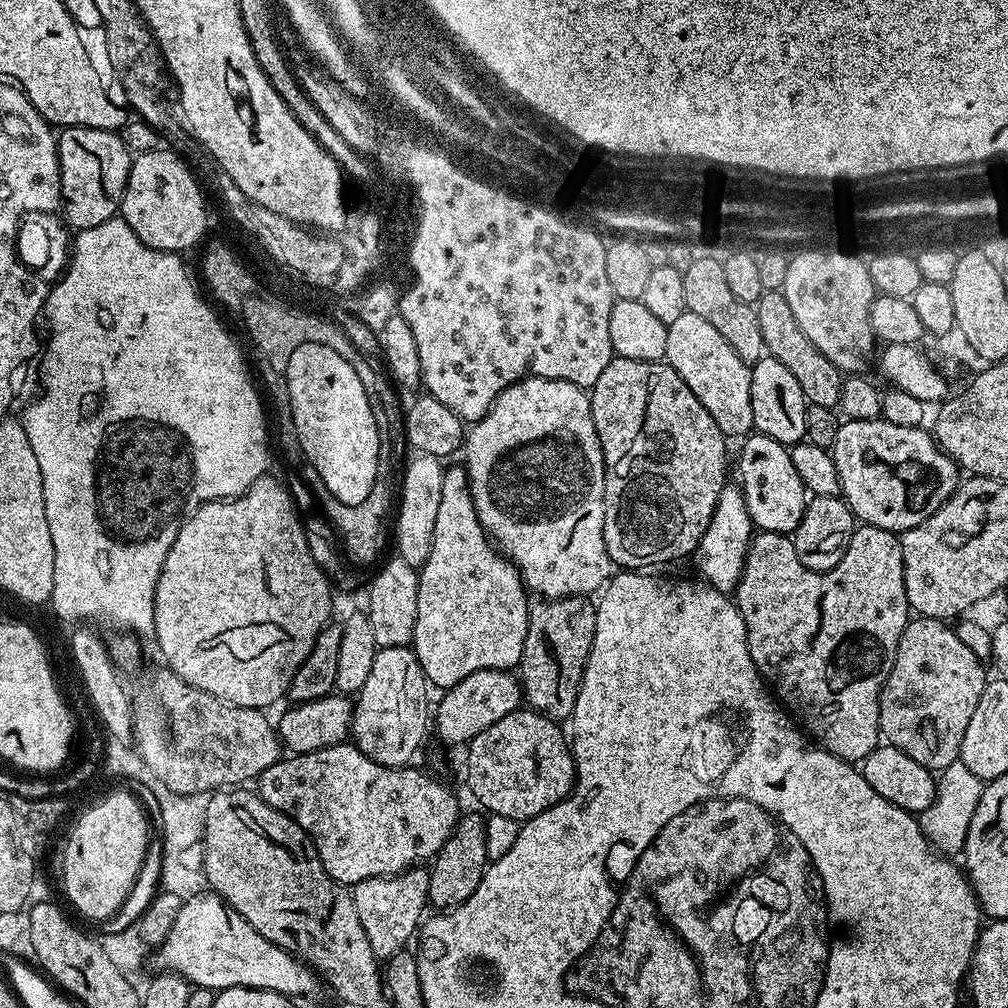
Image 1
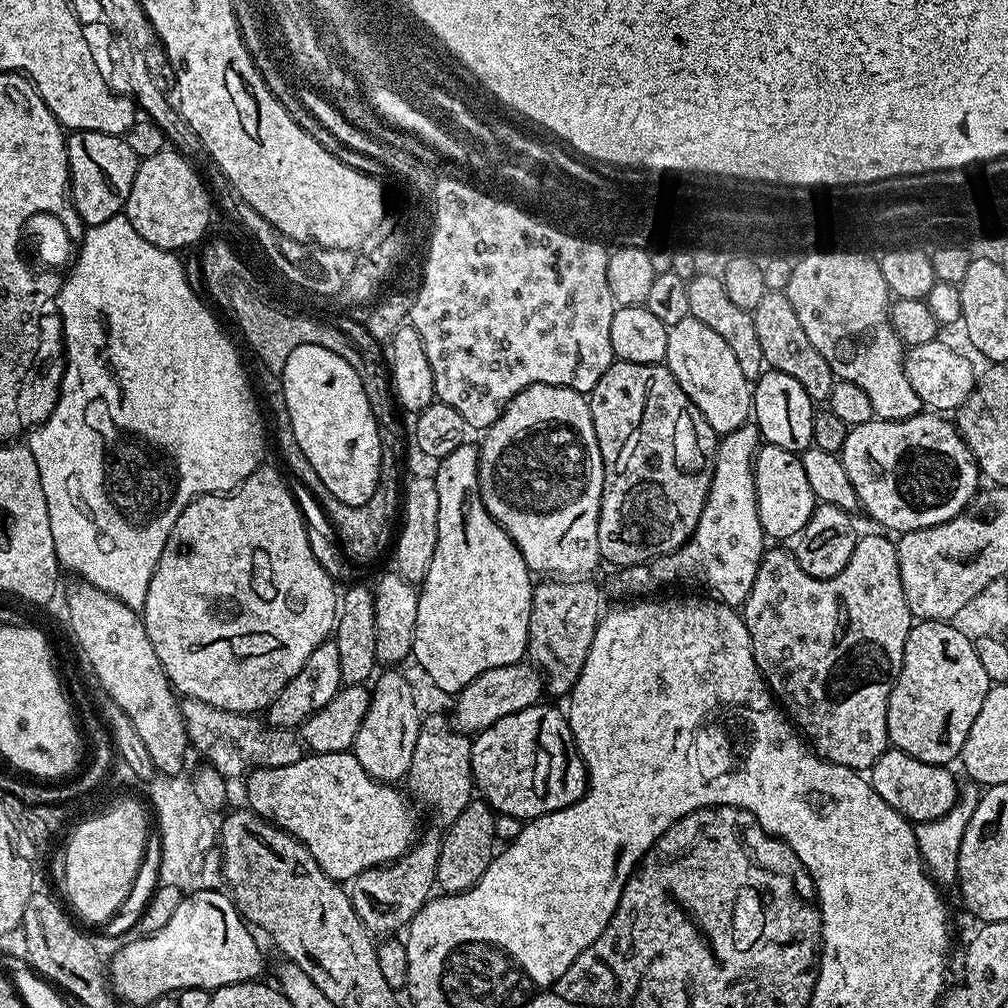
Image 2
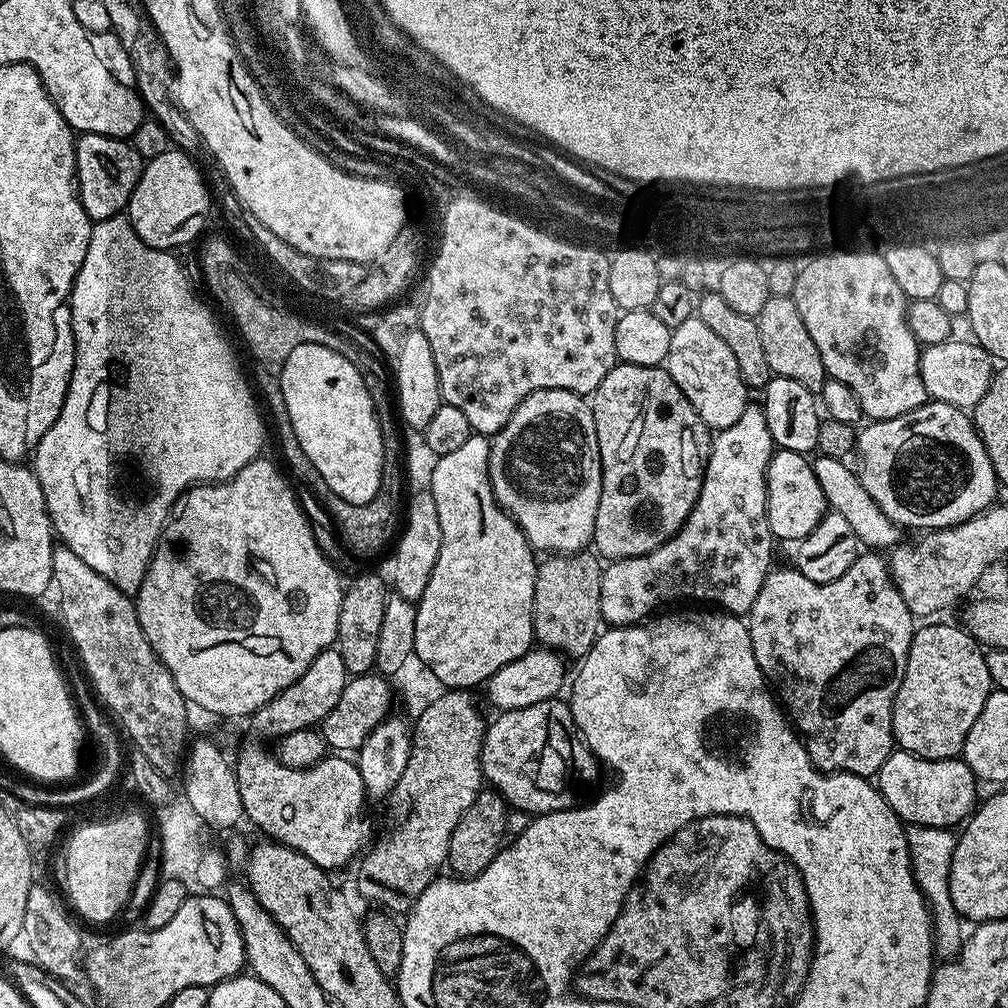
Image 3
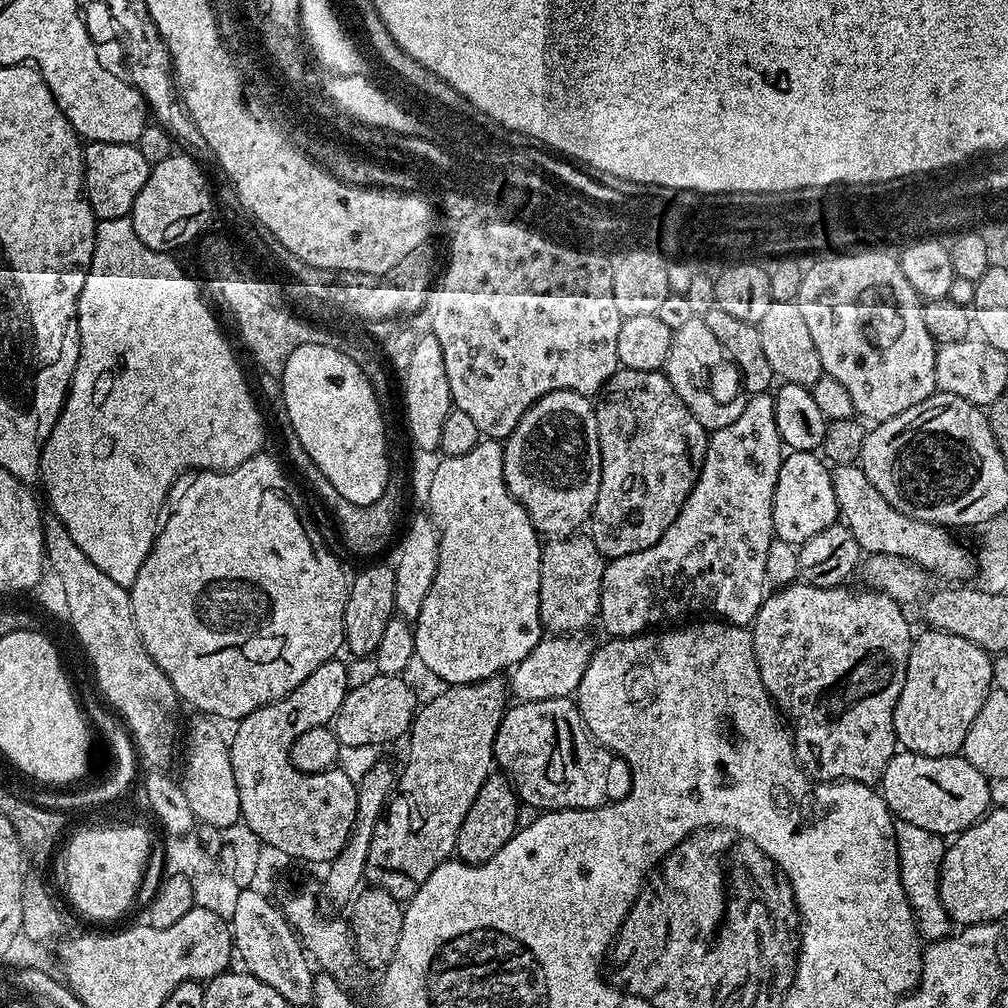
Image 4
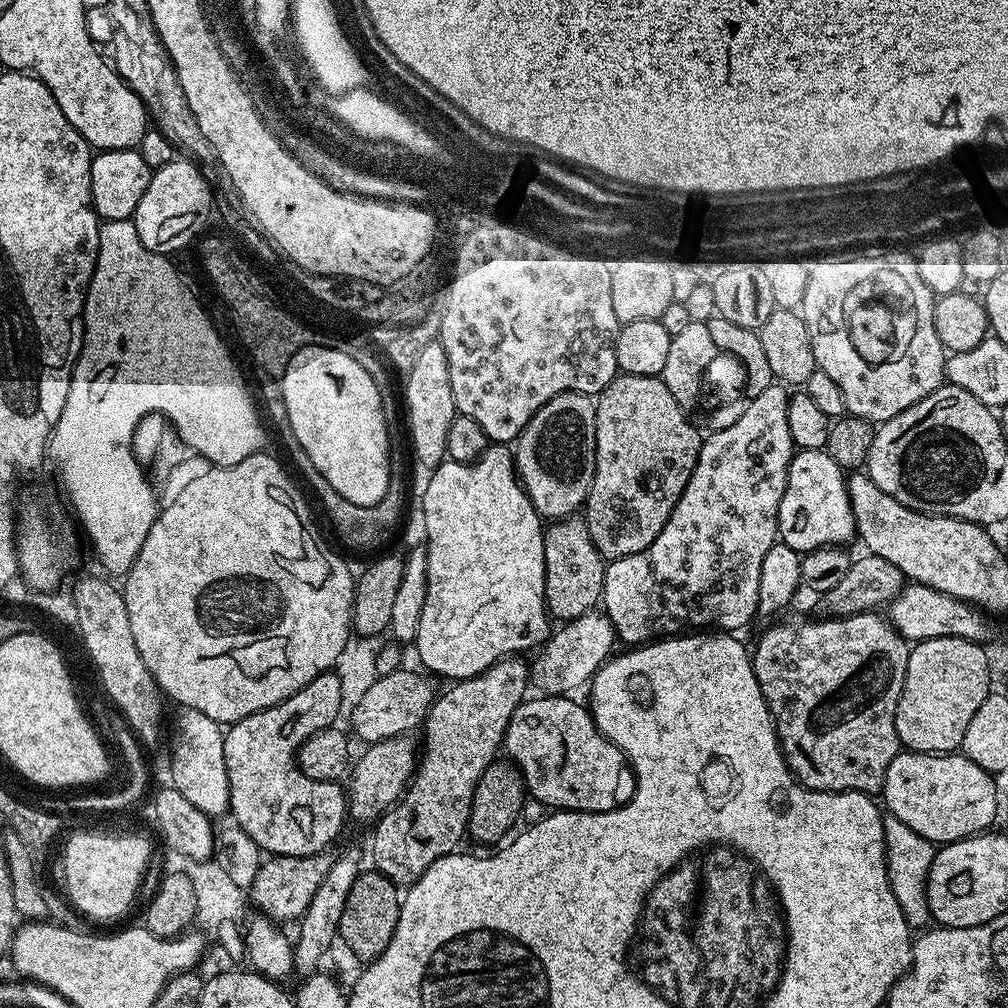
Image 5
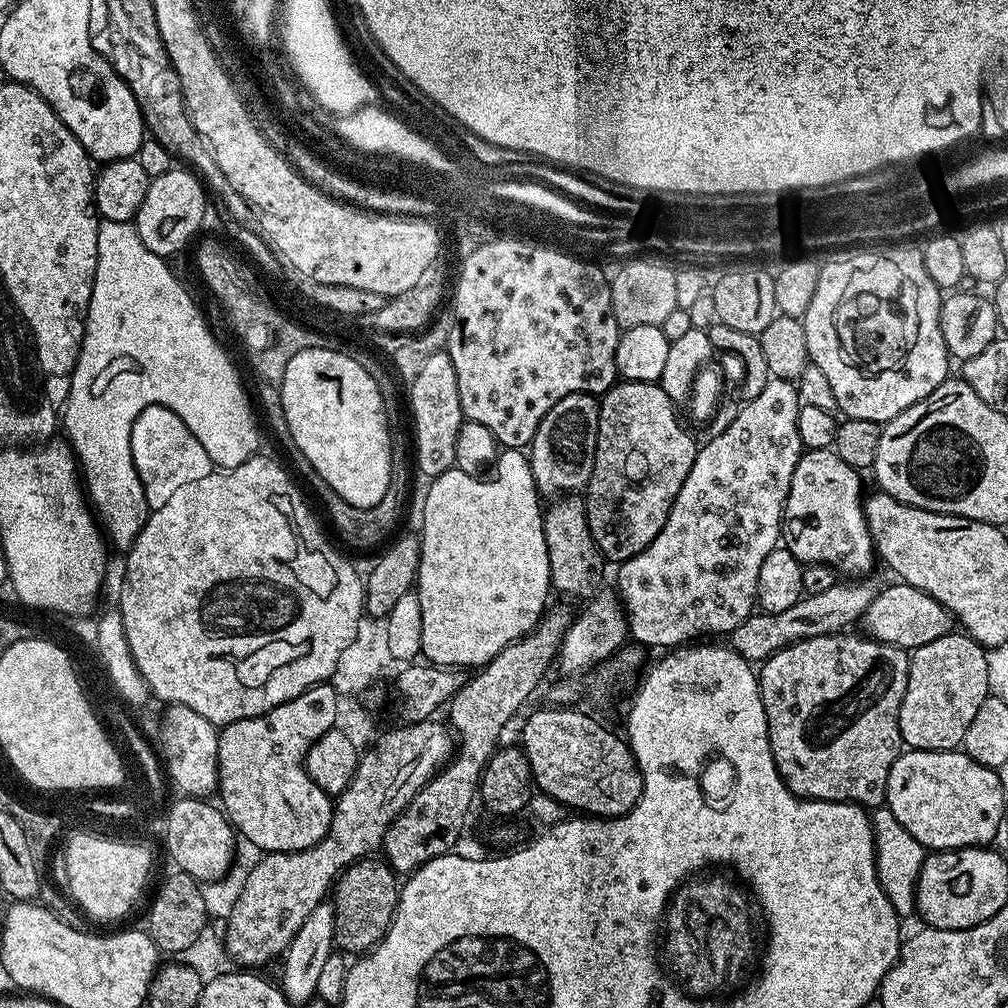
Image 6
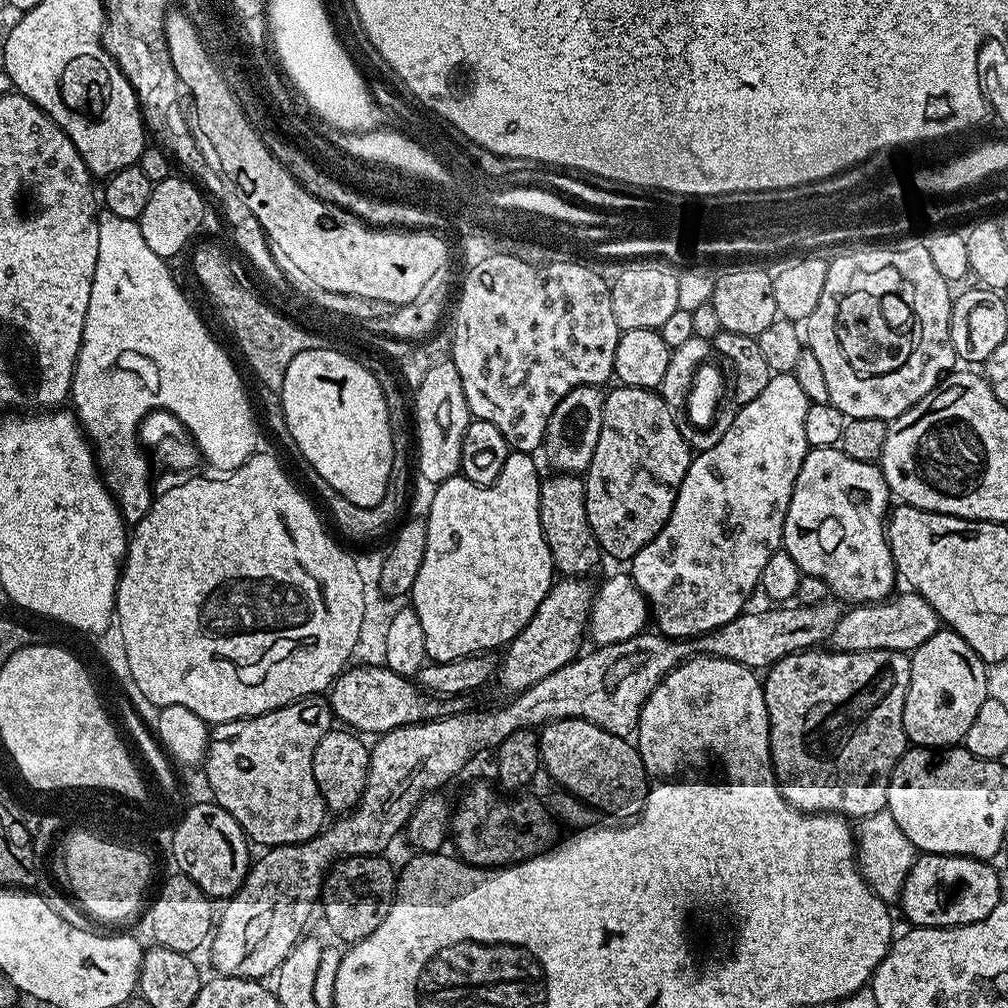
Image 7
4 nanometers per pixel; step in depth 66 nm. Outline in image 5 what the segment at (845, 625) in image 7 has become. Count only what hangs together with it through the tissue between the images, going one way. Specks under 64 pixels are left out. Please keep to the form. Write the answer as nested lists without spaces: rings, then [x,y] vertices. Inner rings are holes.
[[[915,582],[905,583],[900,595],[895,596],[887,605],[886,616],[901,636],[909,642],[919,642],[930,638],[966,638],[984,646],[994,636],[992,624],[987,620],[989,617],[981,609],[950,594],[942,594],[930,586]]]

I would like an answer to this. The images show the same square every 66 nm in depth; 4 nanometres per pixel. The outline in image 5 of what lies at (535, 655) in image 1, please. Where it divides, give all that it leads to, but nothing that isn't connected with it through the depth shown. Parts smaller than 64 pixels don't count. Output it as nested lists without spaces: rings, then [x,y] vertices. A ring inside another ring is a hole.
[[[573,514],[565,516],[563,520],[551,521],[544,529],[544,603],[547,611],[553,617],[556,615],[560,622],[573,620],[593,611],[601,603],[604,594],[605,567],[606,561],[590,538],[588,522],[583,515]]]

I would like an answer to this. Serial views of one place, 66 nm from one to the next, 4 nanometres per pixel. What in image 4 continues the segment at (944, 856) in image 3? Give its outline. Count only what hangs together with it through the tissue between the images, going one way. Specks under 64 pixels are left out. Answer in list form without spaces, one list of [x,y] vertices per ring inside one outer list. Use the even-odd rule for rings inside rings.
[[[896,820],[894,834],[898,846],[902,890],[906,890],[906,898],[912,907],[916,930],[925,941],[945,940],[954,928],[954,921],[946,914],[946,906],[942,906],[940,897],[940,867],[946,847],[945,837],[930,830],[922,830],[922,826],[914,826],[914,822],[905,820]]]

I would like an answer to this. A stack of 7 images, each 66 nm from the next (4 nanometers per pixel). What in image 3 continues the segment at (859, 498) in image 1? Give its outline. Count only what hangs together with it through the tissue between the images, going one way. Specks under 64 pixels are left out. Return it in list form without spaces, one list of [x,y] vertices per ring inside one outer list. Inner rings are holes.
[[[929,399],[927,404],[918,406],[912,412],[898,418],[878,420],[867,426],[869,428],[861,427],[856,437],[854,471],[862,486],[866,486],[866,494],[878,502],[882,514],[886,514],[893,524],[899,524],[901,529],[953,528],[991,508],[997,499],[998,481],[990,454],[986,454],[986,446],[965,409]]]

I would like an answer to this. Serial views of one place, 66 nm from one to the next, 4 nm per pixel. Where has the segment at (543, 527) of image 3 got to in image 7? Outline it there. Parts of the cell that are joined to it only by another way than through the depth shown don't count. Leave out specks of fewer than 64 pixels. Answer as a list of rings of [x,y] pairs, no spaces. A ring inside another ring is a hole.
[[[583,384],[580,388],[570,390],[554,410],[546,426],[542,445],[542,456],[553,464],[557,473],[587,473],[594,458],[594,446],[598,446],[598,434],[602,430],[602,410],[605,393],[599,387]]]

